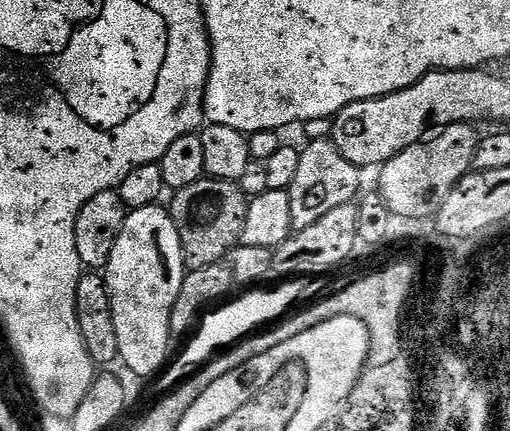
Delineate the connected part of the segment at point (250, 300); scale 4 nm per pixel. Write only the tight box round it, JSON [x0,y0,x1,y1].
[170,277,324,381]

